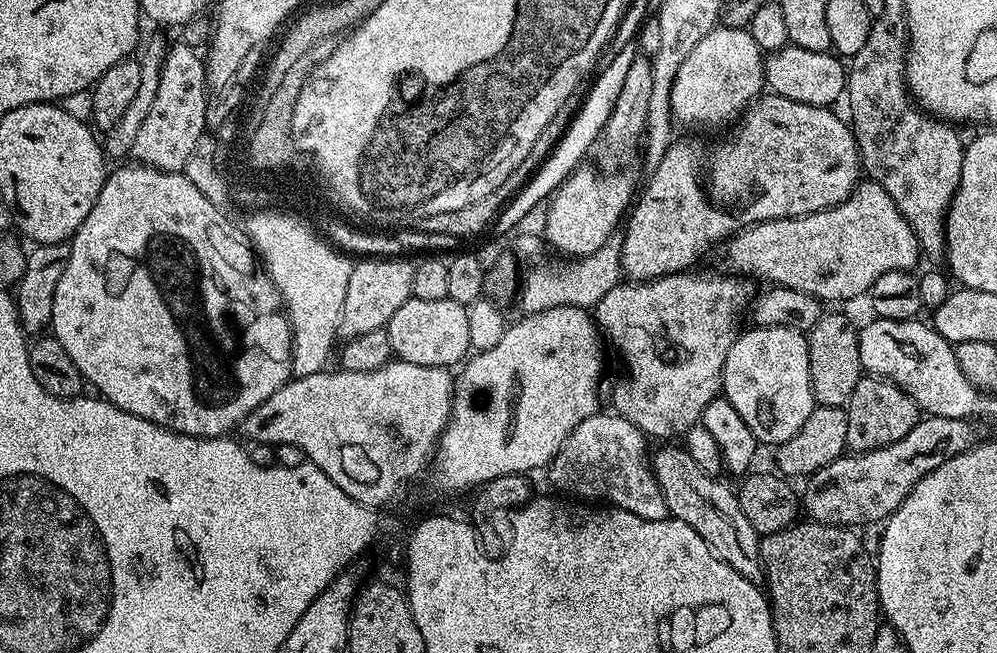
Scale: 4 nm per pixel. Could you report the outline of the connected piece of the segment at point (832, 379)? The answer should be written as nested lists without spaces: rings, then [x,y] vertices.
[[[825,311],[806,335],[810,354],[810,382],[817,405],[844,408],[864,372],[858,352],[860,337],[857,325],[852,325],[840,312]]]

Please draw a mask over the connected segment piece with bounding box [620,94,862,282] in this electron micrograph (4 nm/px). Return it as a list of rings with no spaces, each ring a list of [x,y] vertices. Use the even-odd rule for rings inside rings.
[[[761,94],[744,109],[738,123],[735,125],[736,133],[728,136],[720,144],[720,152],[715,152],[712,148],[707,148],[704,144],[699,144],[696,140],[673,139],[669,148],[665,152],[658,165],[658,170],[647,177],[648,185],[643,185],[642,193],[635,201],[630,215],[627,217],[626,225],[623,227],[622,254],[620,255],[620,267],[625,277],[633,281],[656,280],[659,276],[669,276],[675,272],[686,272],[693,267],[692,264],[707,248],[712,248],[716,243],[727,241],[729,237],[740,231],[741,228],[749,224],[760,224],[763,220],[793,220],[795,216],[805,216],[821,212],[827,208],[838,206],[847,196],[856,189],[857,184],[862,179],[862,165],[860,163],[860,151],[856,148],[856,135],[852,132],[847,119],[839,120],[832,113],[831,107],[810,106],[806,102],[794,102],[790,98],[782,98],[775,94]],[[723,196],[728,196],[728,208],[723,208],[720,204],[715,204],[712,199],[720,200]]]

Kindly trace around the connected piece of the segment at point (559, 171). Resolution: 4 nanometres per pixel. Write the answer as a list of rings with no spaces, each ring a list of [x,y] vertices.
[[[635,41],[626,43],[609,62],[608,66],[599,74],[591,86],[584,104],[580,104],[576,115],[573,117],[564,132],[562,139],[557,141],[551,154],[544,160],[543,166],[537,170],[535,175],[518,191],[516,196],[505,205],[494,221],[494,228],[500,232],[508,232],[516,227],[540,202],[541,204],[556,191],[565,178],[576,171],[583,161],[582,156],[599,141],[607,120],[616,104],[616,98],[622,89],[624,79],[629,67],[638,55],[638,46]]]

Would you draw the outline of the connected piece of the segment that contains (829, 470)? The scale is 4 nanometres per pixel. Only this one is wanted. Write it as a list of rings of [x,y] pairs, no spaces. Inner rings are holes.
[[[925,415],[906,438],[890,442],[890,446],[839,456],[830,466],[822,466],[822,470],[807,477],[804,492],[802,488],[803,511],[808,511],[812,515],[809,517],[818,524],[860,526],[856,524],[879,525],[887,521],[926,474],[981,443],[976,424],[975,419]]]

